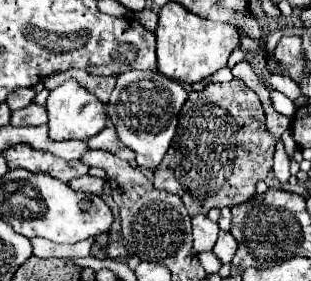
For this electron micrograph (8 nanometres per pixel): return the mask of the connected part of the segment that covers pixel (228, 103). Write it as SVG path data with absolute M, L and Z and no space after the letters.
M237 77L229 83L211 83L201 91L189 91L179 113L177 135L161 161L161 167L155 171L153 185L179 195L191 217L207 213L211 207L233 207L255 195L255 185L265 179L273 167L273 153L275 137L265 127L265 111L257 93Z

